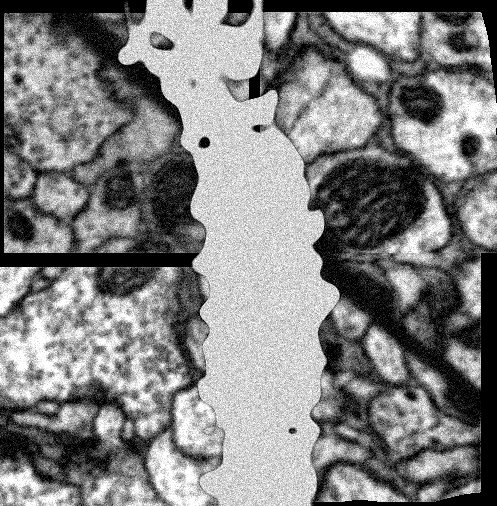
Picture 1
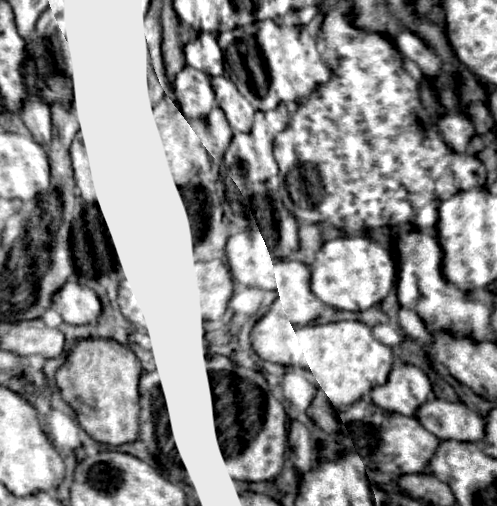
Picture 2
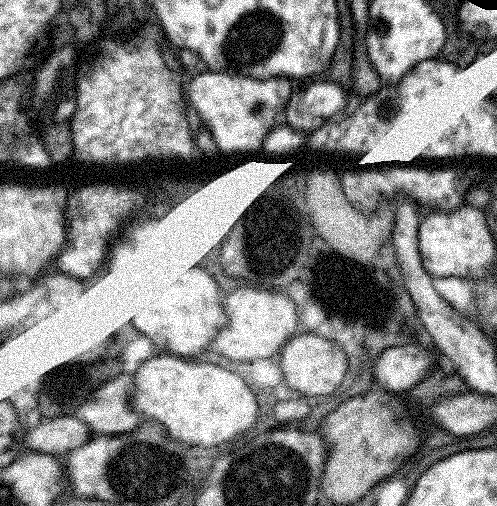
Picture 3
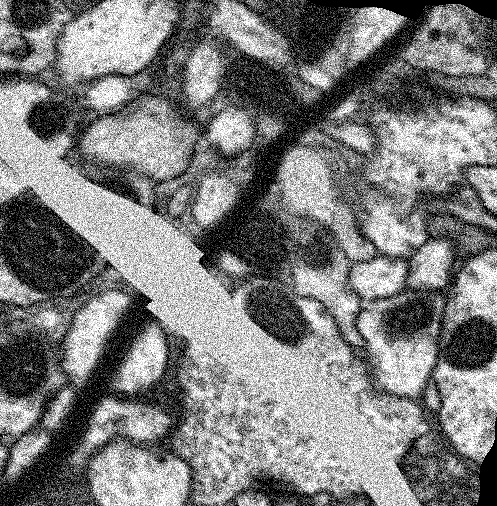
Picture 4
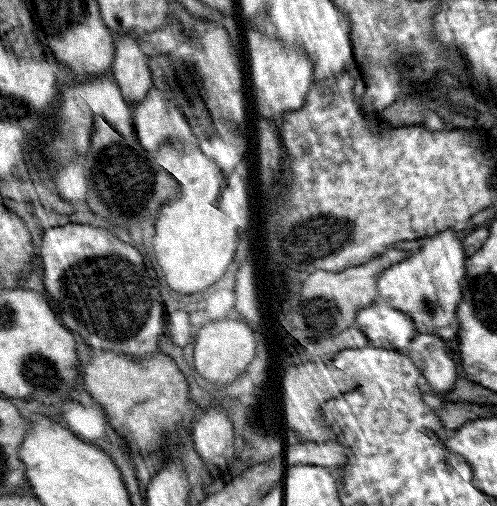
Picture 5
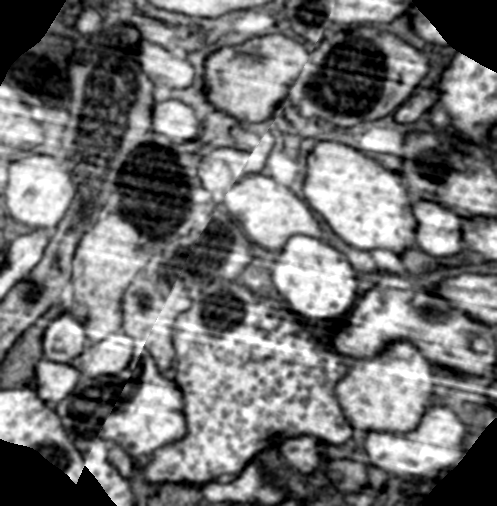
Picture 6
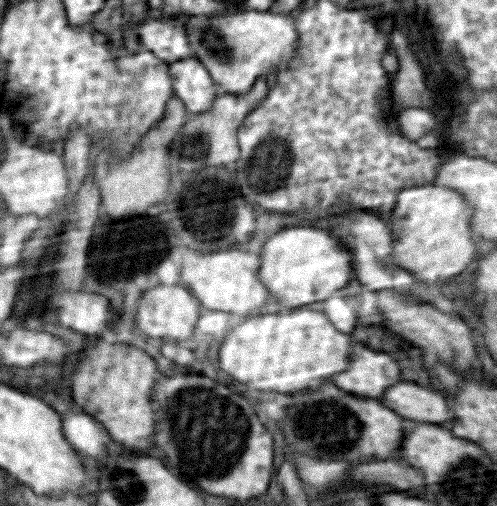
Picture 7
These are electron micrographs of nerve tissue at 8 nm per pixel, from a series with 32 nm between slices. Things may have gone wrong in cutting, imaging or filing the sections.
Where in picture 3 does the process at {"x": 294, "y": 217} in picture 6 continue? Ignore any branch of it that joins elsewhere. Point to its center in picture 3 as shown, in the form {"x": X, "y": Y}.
{"x": 259, "y": 323}

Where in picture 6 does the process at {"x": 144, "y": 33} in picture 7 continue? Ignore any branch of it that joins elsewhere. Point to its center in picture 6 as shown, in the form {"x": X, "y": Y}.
{"x": 55, "y": 379}

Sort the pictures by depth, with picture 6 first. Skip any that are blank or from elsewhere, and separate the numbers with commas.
6, 2, 4, 7, 1, 5, 3

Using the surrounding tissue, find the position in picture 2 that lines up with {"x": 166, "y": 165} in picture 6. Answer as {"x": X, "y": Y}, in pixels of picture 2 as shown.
{"x": 97, "y": 267}

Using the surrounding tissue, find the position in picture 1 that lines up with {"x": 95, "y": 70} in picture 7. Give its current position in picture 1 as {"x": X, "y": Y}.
{"x": 33, "y": 101}

